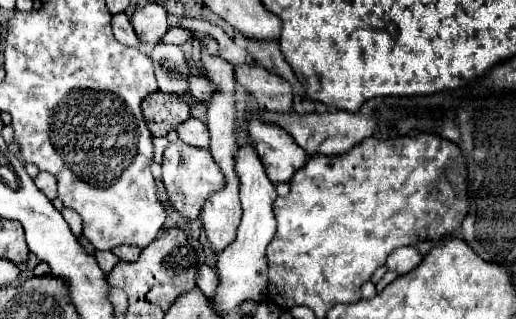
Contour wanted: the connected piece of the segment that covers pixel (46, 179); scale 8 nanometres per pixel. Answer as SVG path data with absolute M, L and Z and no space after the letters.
M40 173L40 175L34 179L34 183L36 183L36 187L38 187L50 201L56 199L56 179L54 179L54 175L50 175L50 173Z

